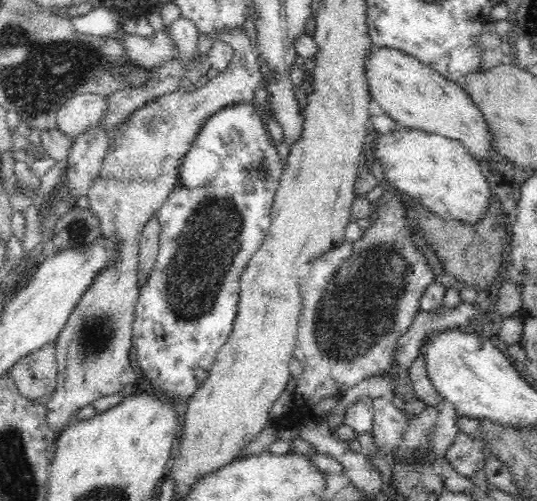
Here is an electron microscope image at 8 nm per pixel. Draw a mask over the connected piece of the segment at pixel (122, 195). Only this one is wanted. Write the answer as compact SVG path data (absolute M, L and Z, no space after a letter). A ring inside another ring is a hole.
M230 29L218 33L217 41L225 42L234 49L233 61L225 72L211 79L205 86L194 88L189 92L163 94L159 98L150 100L133 112L123 124L120 124L113 132L110 147L103 159L99 177L87 190L90 209L100 220L101 234L104 238L116 238L120 247L116 252L116 260L102 268L86 292L75 305L67 324L59 333L55 345L57 361L58 386L55 394L45 400L47 409L46 419L49 426L60 434L63 428L67 428L71 416L81 408L89 406L97 398L117 394L123 391L125 386L142 382L143 378L137 378L130 363L130 348L132 343L132 328L135 322L136 304L139 298L140 284L138 277L139 243L143 227L151 216L166 203L168 196L175 186L179 185L179 166L182 158L191 148L197 133L203 123L213 114L227 106L239 103L253 103L255 92L264 84L264 76L261 73L261 63L256 48L251 46L251 40L243 29Z

